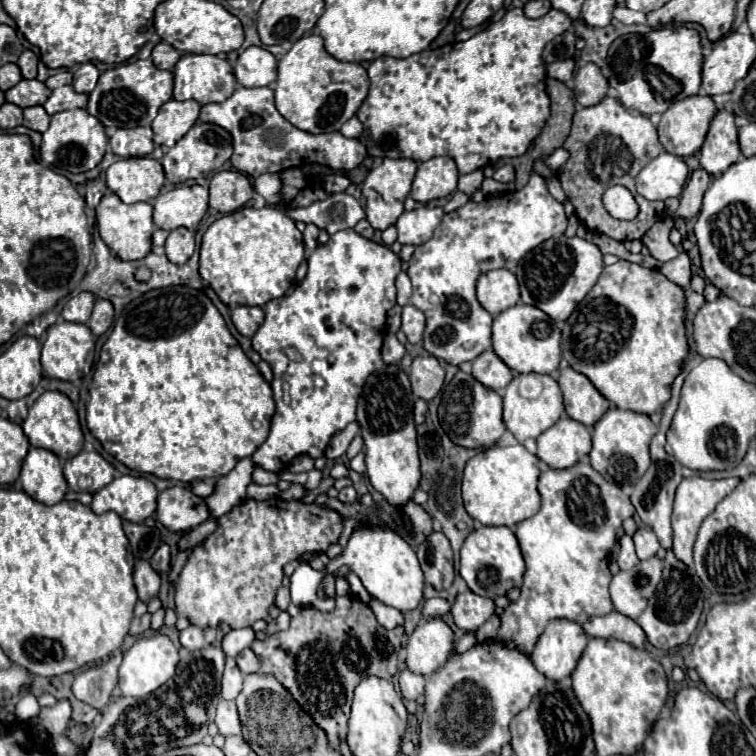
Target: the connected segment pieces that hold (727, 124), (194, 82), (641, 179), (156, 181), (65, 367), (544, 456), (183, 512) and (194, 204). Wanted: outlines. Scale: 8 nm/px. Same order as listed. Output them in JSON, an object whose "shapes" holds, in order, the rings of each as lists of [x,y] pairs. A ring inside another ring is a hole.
{"shapes":[[[[719,109],[709,125],[705,143],[701,147],[701,167],[709,175],[723,173],[741,157],[737,141],[735,115],[727,109]]],[[[181,55],[181,59],[177,61],[177,65],[173,69],[173,75],[175,75],[175,95],[173,97],[177,101],[195,99],[201,105],[219,103],[219,101],[225,101],[227,97],[231,97],[231,93],[237,87],[233,67],[229,65],[227,59],[223,59],[219,55]]],[[[661,151],[649,165],[645,165],[637,175],[637,193],[645,199],[679,197],[687,181],[687,165],[681,157]]],[[[151,157],[121,159],[107,169],[107,187],[117,193],[123,203],[149,201],[159,195],[163,183],[163,167]]],[[[59,321],[59,323],[51,325],[47,331],[47,339],[45,339],[43,351],[41,351],[41,365],[43,365],[43,371],[47,373],[47,377],[61,379],[61,381],[73,381],[91,371],[93,359],[95,359],[93,351],[95,351],[95,339],[87,325]]],[[[561,417],[553,427],[537,437],[537,457],[551,469],[569,469],[589,451],[589,429],[569,417]]],[[[169,487],[157,499],[156,518],[171,531],[187,531],[207,521],[207,503],[185,487]]],[[[201,185],[165,191],[155,201],[153,223],[167,231],[177,227],[195,229],[207,211],[207,199],[209,191]]]]}

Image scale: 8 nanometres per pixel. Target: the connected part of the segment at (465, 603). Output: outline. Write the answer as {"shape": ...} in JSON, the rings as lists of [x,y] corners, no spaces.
{"shape":[[[471,591],[459,593],[451,609],[455,625],[467,633],[477,631],[477,627],[483,625],[493,613],[495,613],[493,601],[487,597],[475,595]]]}

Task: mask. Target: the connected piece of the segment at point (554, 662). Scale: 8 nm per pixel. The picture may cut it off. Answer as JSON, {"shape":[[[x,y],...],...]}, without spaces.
{"shape":[[[555,619],[541,633],[531,661],[549,679],[569,677],[587,645],[585,631],[575,621]]]}

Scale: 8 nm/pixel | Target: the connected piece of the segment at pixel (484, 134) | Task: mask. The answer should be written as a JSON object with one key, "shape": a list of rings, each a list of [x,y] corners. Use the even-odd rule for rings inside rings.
{"shape":[[[509,9],[501,21],[491,23],[487,29],[475,33],[467,41],[461,41],[461,43],[455,43],[455,45],[445,45],[445,47],[435,49],[435,51],[427,49],[427,51],[415,53],[415,55],[411,55],[407,59],[395,59],[395,57],[379,57],[379,59],[375,59],[367,69],[369,79],[371,79],[369,95],[363,101],[361,109],[357,111],[357,119],[365,127],[363,139],[365,139],[369,155],[371,157],[409,157],[409,159],[419,161],[419,163],[429,161],[429,159],[439,157],[439,155],[449,155],[457,163],[457,169],[459,169],[461,175],[471,173],[475,169],[483,169],[487,165],[493,165],[493,163],[497,163],[497,159],[503,159],[503,157],[523,155],[527,151],[527,147],[533,143],[533,139],[541,133],[545,121],[549,119],[549,97],[545,93],[545,75],[547,73],[545,73],[545,63],[541,59],[543,47],[551,39],[555,39],[559,33],[565,33],[569,27],[571,27],[571,19],[565,13],[557,11],[557,9],[551,9],[545,17],[539,17],[539,19],[527,19],[523,9]]]}

